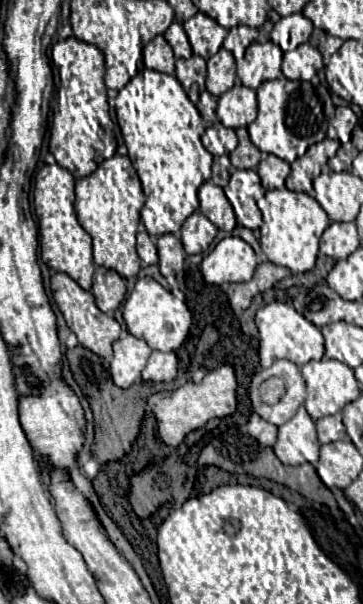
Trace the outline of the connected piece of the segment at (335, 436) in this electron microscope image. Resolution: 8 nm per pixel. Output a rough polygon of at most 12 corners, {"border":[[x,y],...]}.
{"border":[[341,416],[317,420],[321,444],[343,440]]}

